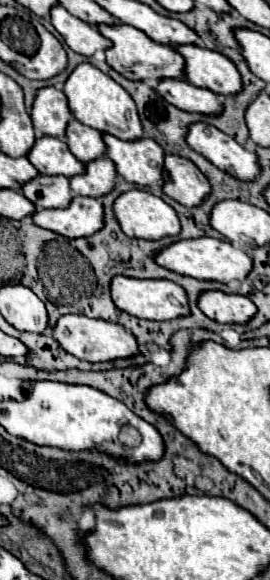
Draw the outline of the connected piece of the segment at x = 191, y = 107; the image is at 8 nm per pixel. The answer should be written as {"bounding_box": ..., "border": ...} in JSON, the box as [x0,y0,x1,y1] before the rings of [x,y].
{"bounding_box":[155,79,221,115],"border":[[[177,79],[159,81],[155,91],[165,101],[169,101],[171,105],[175,105],[183,111],[209,113],[209,115],[217,115],[221,111],[221,101],[217,99],[217,95],[213,91],[195,87],[185,79],[181,79],[181,81],[177,81]]]}

